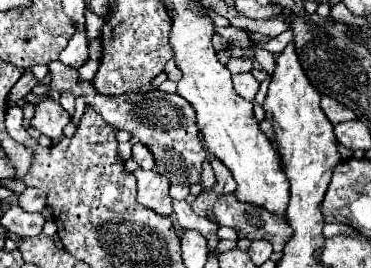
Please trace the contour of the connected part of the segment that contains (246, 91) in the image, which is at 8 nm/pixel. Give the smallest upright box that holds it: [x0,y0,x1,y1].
[233,73,259,101]

